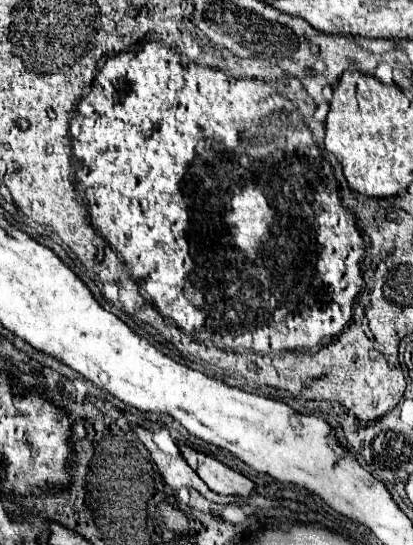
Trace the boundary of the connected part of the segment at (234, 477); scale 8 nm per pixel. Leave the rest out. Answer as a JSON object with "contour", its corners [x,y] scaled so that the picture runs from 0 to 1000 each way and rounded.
{"contour":[[[431,815],[431,822],[441,840],[465,855],[465,862],[475,862],[475,870],[504,888],[508,899],[528,906],[581,906],[581,910],[600,910],[615,899],[615,884],[605,877],[528,848],[523,840],[465,826],[446,815]]]}

